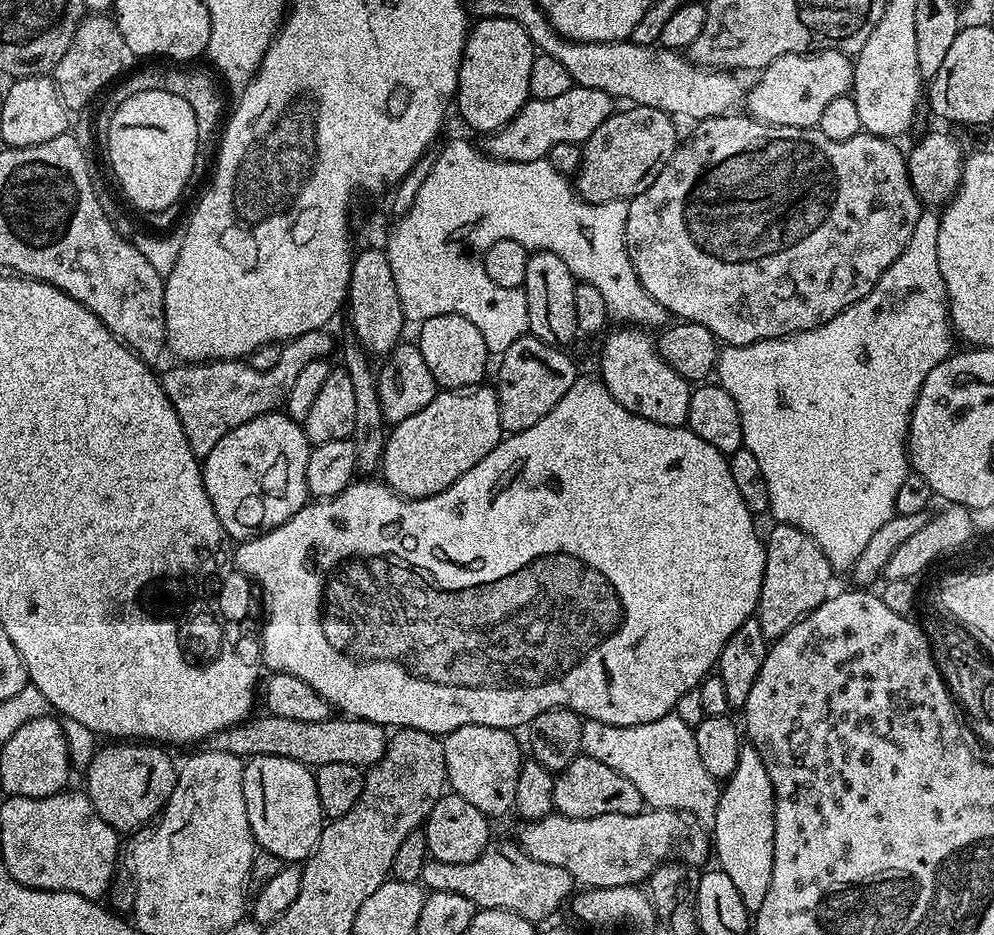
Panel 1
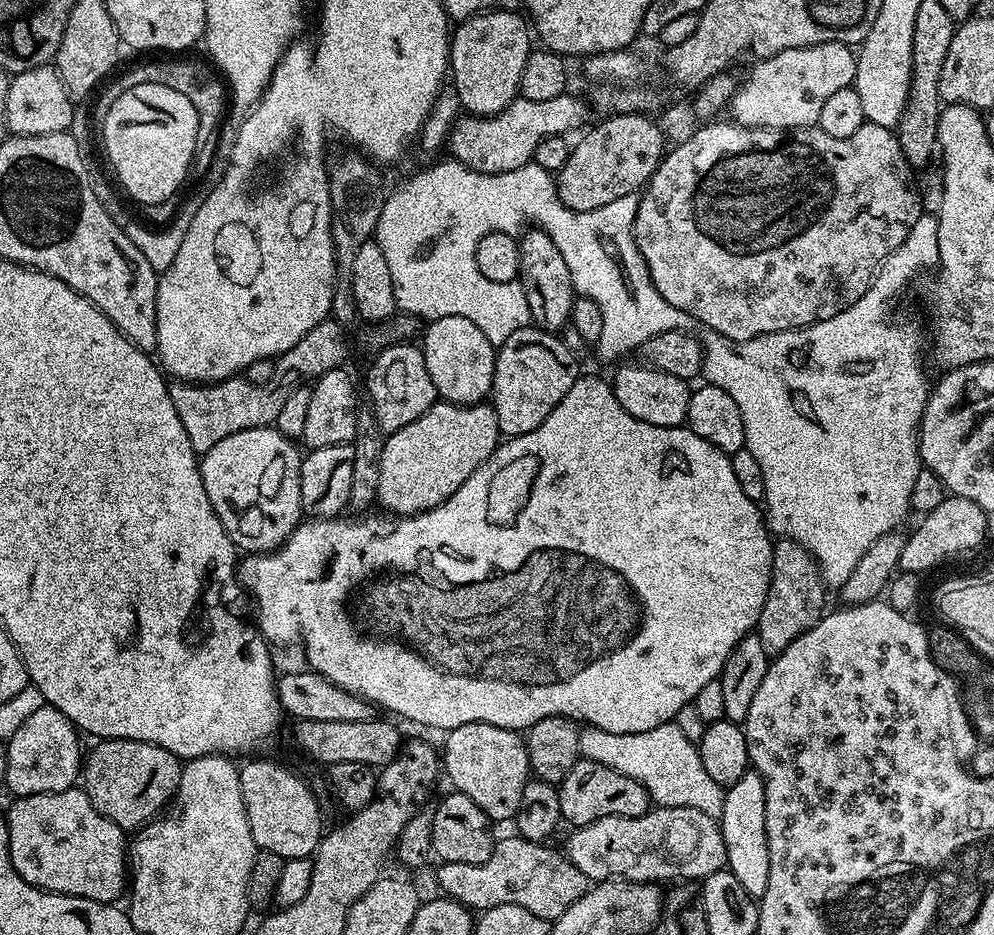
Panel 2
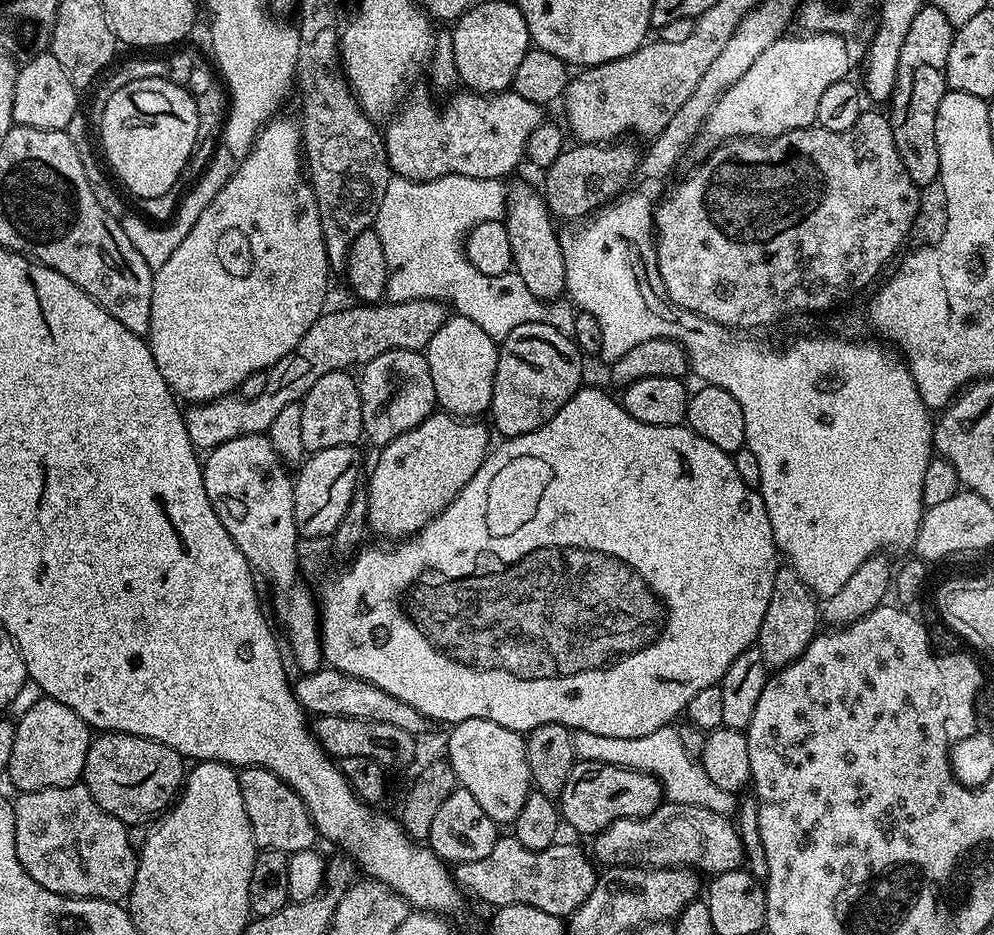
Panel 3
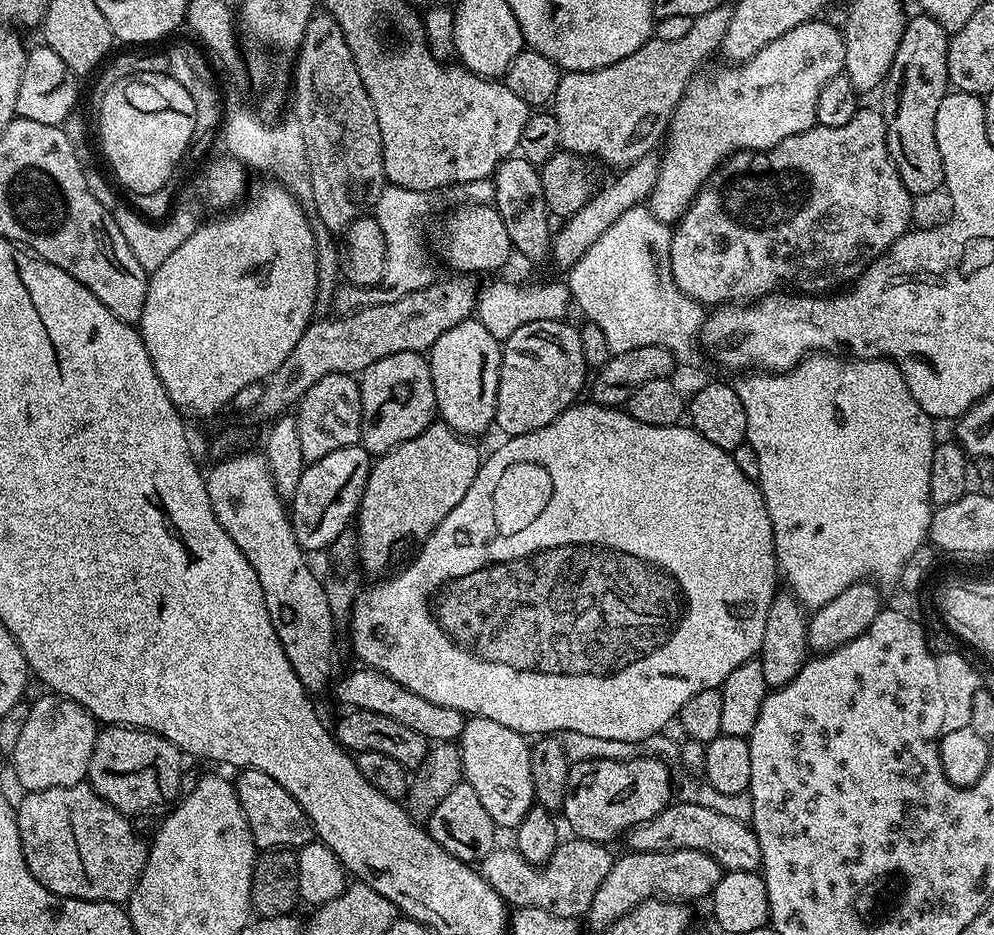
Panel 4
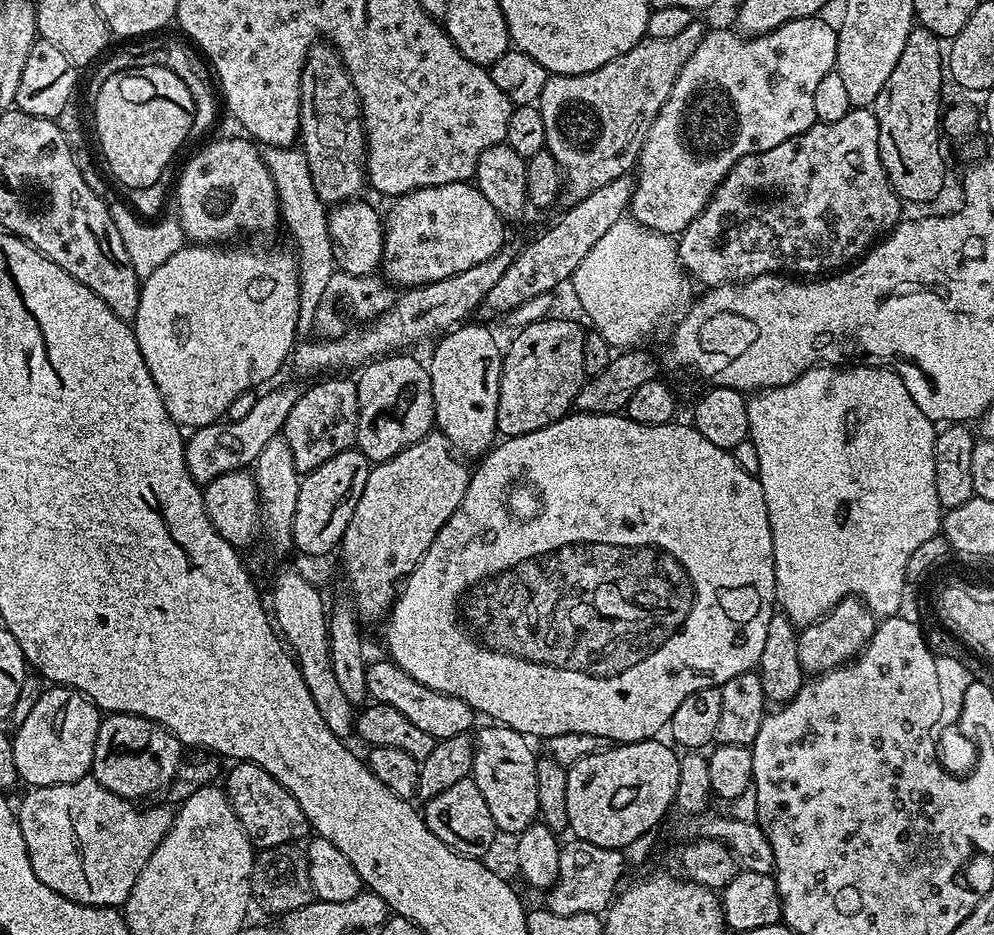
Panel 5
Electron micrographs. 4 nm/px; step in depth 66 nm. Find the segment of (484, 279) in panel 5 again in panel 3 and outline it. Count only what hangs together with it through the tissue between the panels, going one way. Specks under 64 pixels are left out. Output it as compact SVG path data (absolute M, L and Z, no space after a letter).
M411 300L397 304L360 302L355 306L357 308L344 308L341 312L336 313L328 310L321 314L314 322L314 326L310 326L310 330L306 330L306 334L302 334L302 342L298 342L298 346L294 346L294 350L290 350L290 354L283 356L270 369L266 390L263 390L262 394L258 394L253 400L247 400L246 397L239 394L229 394L219 396L217 400L207 400L205 404L192 404L189 407L190 410L187 409L184 412L186 434L190 434L192 447L197 450L211 450L239 436L259 436L267 433L270 422L274 422L274 417L285 406L303 400L304 395L310 390L310 386L314 386L314 382L318 382L318 378L322 378L322 374L355 369L355 364L357 366L366 365L374 358L378 358L378 354L396 352L397 350L418 352L427 349L430 338L434 338L434 334L444 325L450 315L449 309L439 300Z

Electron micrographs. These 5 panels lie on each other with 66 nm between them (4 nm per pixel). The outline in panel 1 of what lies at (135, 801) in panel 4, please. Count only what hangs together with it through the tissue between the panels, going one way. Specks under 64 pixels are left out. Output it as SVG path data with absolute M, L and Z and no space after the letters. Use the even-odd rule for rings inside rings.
M108 742L94 754L86 770L86 795L94 810L117 833L132 834L148 819L161 815L176 785L177 761L167 756L165 749L148 742ZM164 751L164 752L163 752ZM152 816L152 817L151 817Z

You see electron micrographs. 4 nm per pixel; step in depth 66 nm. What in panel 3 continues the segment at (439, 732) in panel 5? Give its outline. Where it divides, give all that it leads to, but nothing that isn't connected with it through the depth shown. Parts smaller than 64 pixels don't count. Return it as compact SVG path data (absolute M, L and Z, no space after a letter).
M321 666L317 672L305 672L295 681L294 691L298 702L305 712L313 717L345 716L346 718L362 718L374 722L390 722L390 726L398 726L398 730L406 730L413 734L421 734L430 727L428 717L418 710L406 706L402 698L394 698L373 684L367 684L362 678L340 672L337 668Z

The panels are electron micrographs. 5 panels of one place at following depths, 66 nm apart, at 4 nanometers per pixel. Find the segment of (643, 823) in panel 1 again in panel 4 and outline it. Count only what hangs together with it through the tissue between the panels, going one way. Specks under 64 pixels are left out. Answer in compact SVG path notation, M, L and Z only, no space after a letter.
M669 803L668 807L663 808L652 820L631 829L626 836L627 847L633 852L702 850L719 862L721 869L730 872L761 871L762 846L758 846L758 838L748 824L726 818L726 814L718 814L718 810L710 810L706 806L676 803Z

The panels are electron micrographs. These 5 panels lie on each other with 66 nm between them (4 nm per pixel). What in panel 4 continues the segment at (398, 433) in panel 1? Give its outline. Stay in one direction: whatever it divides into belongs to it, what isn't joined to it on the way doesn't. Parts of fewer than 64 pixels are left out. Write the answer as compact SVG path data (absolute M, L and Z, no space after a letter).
M434 422L422 430L422 434L385 452L373 463L360 499L360 510L354 517L360 567L365 573L386 567L399 552L406 551L411 544L416 546L427 540L442 522L442 518L446 518L446 514L450 514L450 510L454 510L454 506L466 498L466 490L470 490L470 482L474 482L482 463L482 452L472 444L475 443L469 437L461 436L448 424Z

